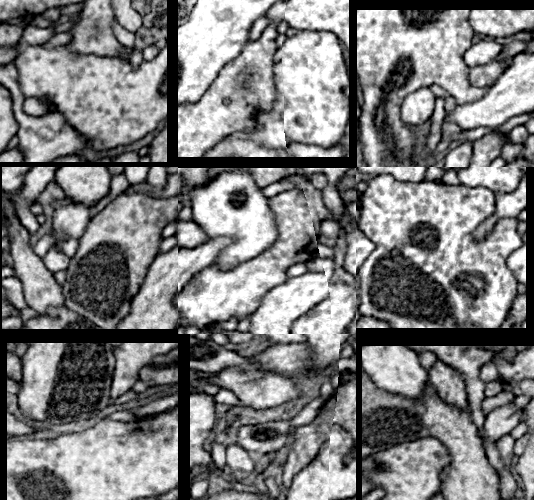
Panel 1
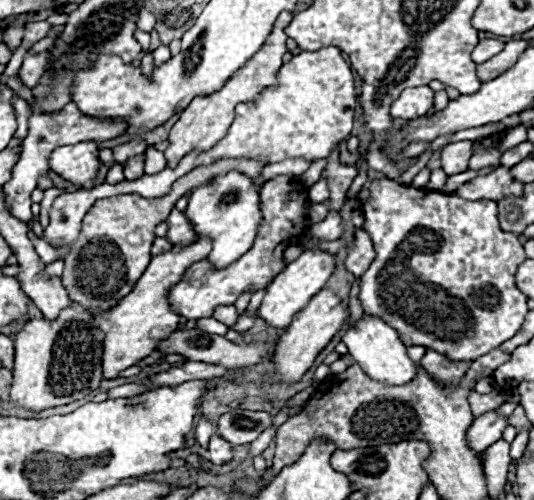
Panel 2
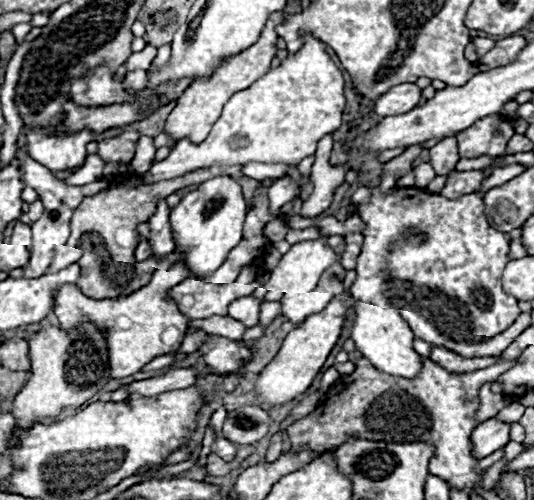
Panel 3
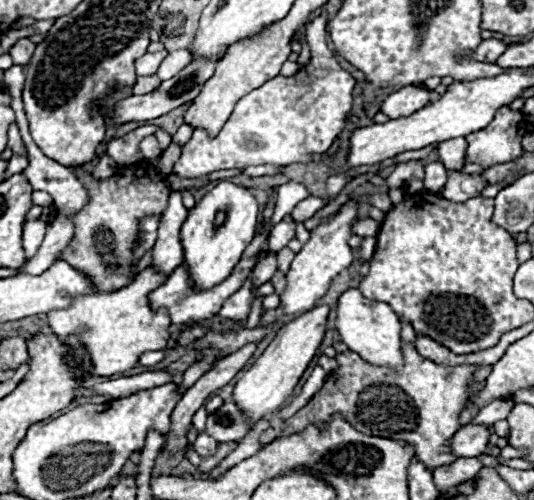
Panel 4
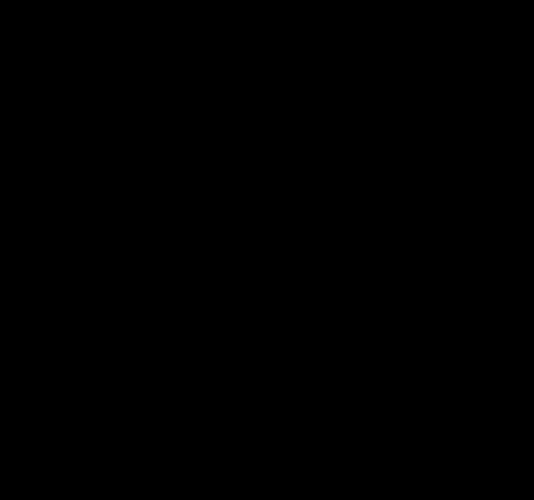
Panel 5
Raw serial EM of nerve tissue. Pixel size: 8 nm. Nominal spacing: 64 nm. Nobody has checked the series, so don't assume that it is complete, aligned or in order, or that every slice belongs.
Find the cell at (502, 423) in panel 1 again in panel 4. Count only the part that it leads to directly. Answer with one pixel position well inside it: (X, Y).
(472, 441)

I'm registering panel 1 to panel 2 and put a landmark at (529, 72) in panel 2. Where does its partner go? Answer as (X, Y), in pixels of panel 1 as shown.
(526, 72)

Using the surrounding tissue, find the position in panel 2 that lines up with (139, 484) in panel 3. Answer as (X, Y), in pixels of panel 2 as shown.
(128, 483)

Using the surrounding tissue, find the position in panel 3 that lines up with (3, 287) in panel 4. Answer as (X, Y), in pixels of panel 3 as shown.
(14, 288)

